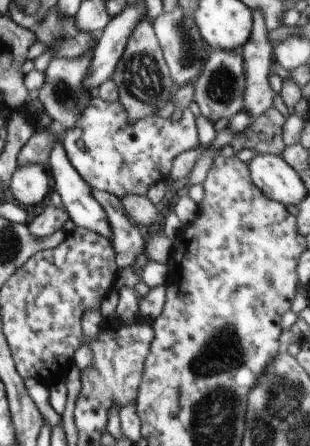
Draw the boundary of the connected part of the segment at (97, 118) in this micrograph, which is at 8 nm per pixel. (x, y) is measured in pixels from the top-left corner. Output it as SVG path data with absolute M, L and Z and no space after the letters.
M94 94L88 108L79 115L75 127L66 131L61 141L68 160L91 188L118 198L129 194L146 196L154 183L170 176L176 155L201 145L195 115L189 108L184 109L179 121L156 115L132 120L119 101L109 103Z

